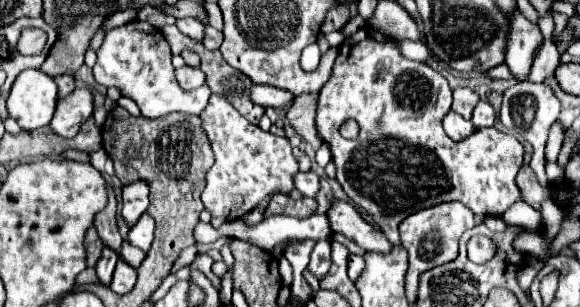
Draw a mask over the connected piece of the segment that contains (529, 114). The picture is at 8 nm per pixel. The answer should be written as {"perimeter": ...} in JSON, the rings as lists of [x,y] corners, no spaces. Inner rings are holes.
{"perimeter":[[[517,82],[513,88],[509,88],[503,96],[503,106],[501,106],[501,122],[505,124],[507,132],[525,138],[531,146],[533,146],[533,158],[531,158],[531,166],[537,174],[537,178],[541,180],[541,186],[551,192],[551,185],[545,174],[545,142],[547,142],[547,134],[549,128],[553,126],[553,122],[559,116],[559,100],[553,94],[553,90],[545,84],[533,84],[533,82]]]}

